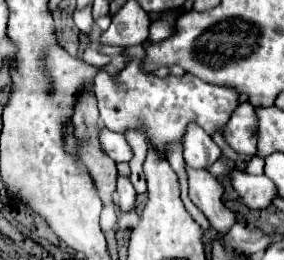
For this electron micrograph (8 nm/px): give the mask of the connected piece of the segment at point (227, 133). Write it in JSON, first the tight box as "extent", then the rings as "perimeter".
{"extent":[224,101,258,155],"perimeter":[[[244,101],[240,103],[240,107],[232,113],[230,121],[226,123],[224,129],[224,139],[226,143],[240,155],[254,155],[256,153],[256,129],[258,129],[258,121],[256,121],[256,109],[252,103]]]}

